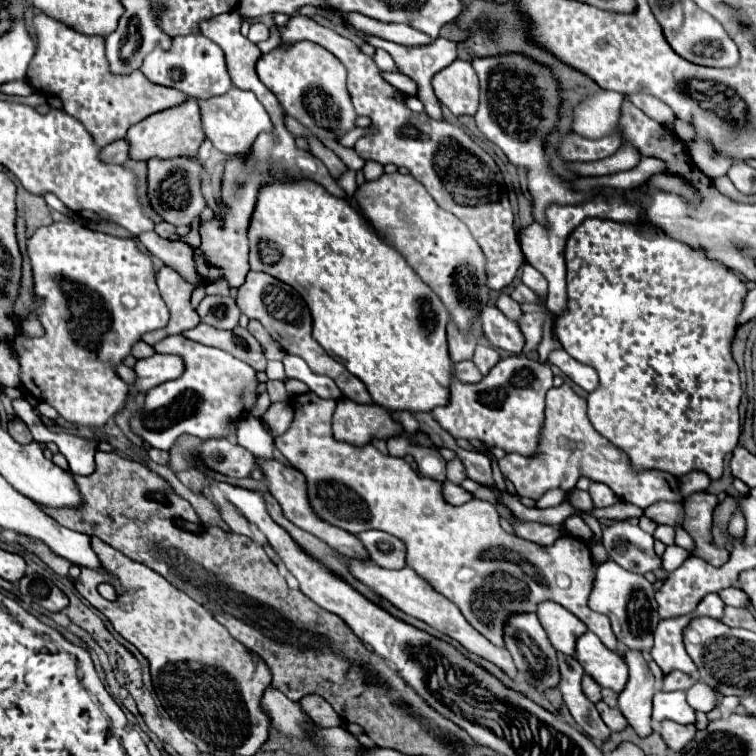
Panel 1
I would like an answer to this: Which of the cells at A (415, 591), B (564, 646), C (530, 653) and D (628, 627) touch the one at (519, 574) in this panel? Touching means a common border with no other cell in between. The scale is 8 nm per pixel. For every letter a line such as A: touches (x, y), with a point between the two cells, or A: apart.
A: touches (456, 606)
B: touches (566, 610)
C: touches (507, 621)
D: touches (601, 612)

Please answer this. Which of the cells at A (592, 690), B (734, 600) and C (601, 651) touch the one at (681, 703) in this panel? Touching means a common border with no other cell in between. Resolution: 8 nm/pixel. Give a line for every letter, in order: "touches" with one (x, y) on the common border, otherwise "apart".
A: apart
B: apart
C: apart

